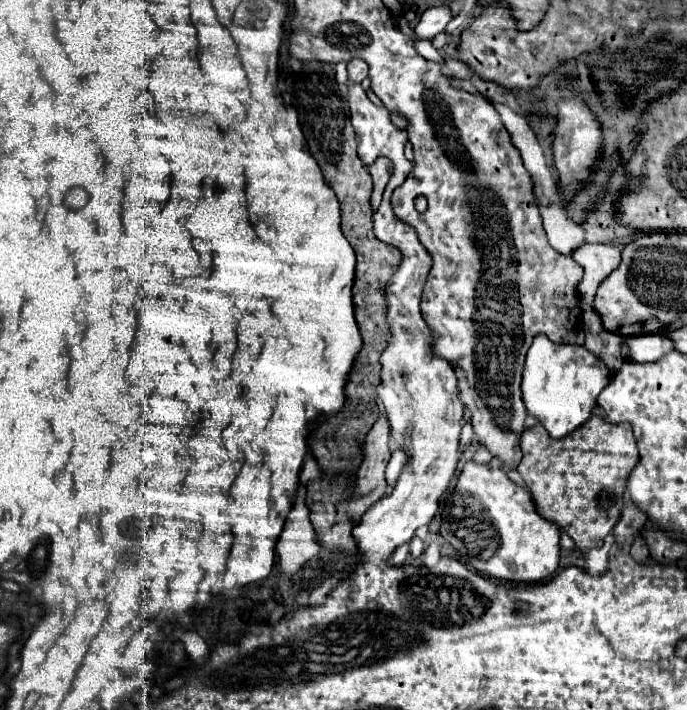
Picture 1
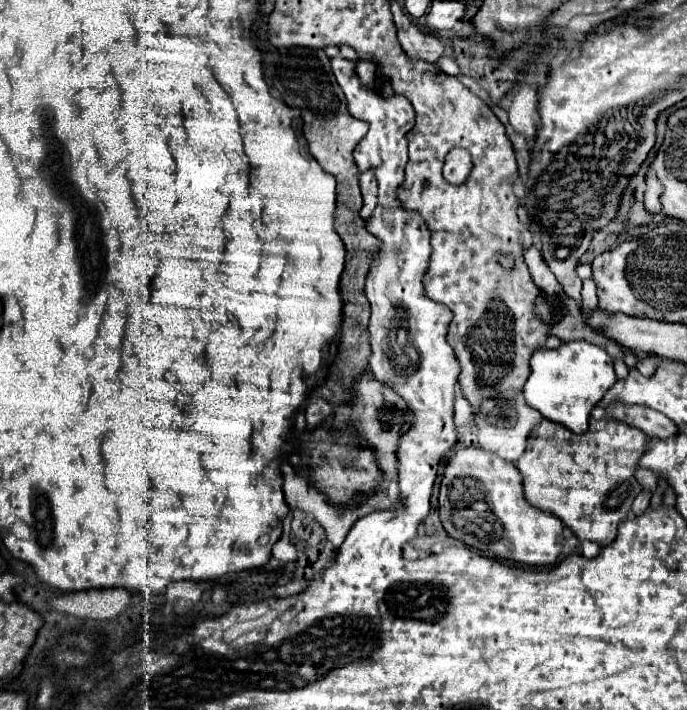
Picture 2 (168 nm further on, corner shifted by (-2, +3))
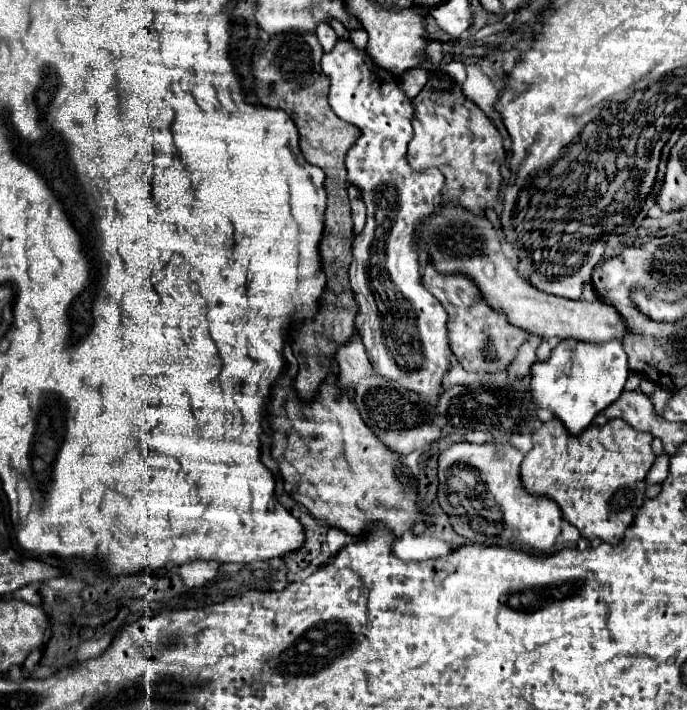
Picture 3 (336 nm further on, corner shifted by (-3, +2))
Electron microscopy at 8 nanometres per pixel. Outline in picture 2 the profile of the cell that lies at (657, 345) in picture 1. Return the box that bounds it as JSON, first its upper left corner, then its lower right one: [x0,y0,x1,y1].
[637,354,659,376]

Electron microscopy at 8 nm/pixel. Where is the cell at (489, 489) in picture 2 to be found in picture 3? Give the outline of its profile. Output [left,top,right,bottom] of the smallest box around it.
[438,441,562,553]

